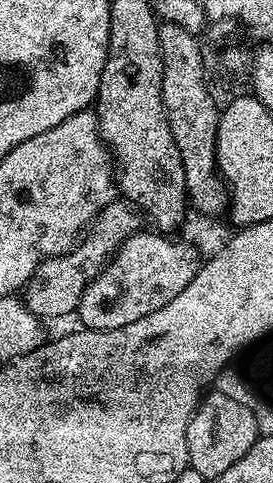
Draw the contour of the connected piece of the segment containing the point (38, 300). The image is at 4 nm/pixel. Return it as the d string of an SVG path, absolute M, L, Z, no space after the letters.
M117 198L109 202L92 221L90 231L77 243L75 248L60 256L47 257L37 266L22 289L24 305L35 316L41 318L68 315L71 317L75 313L76 307L79 306L88 283L112 259L112 255L120 247L120 243L133 236L141 224L141 217L127 200Z

